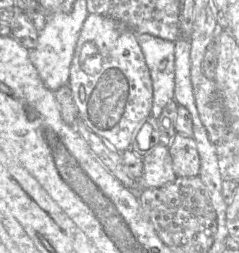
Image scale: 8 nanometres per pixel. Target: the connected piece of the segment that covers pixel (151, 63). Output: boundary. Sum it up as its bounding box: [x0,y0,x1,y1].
[136,33,175,119]

